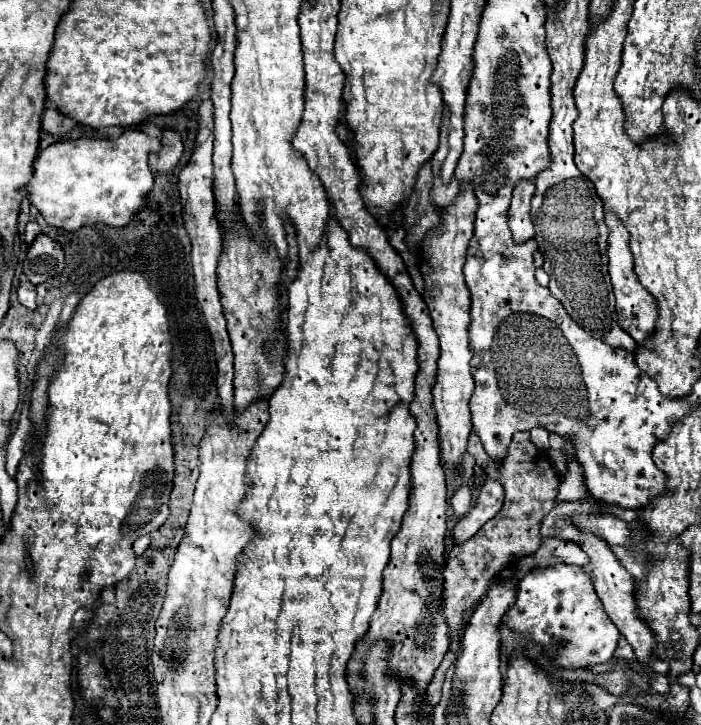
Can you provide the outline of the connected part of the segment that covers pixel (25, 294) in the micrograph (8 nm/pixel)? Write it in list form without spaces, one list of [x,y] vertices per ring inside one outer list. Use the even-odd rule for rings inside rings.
[[[28,280],[20,282],[18,288],[16,288],[16,294],[18,294],[18,302],[22,306],[26,306],[30,310],[36,308],[36,290],[34,290],[34,284],[32,282],[28,282]]]

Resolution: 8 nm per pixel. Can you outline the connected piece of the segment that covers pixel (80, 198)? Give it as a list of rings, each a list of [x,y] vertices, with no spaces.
[[[124,130],[118,138],[68,138],[54,142],[32,164],[32,180],[24,186],[28,200],[54,228],[78,230],[98,222],[126,226],[145,205],[153,188],[148,154],[158,148],[160,140],[142,130]]]

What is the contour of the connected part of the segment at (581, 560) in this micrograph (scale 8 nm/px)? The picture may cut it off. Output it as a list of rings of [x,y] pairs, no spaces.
[[[558,540],[558,562],[566,562],[566,564],[576,564],[576,566],[584,566],[588,562],[588,556],[580,550],[580,546],[576,546],[574,542],[566,542],[566,540]]]

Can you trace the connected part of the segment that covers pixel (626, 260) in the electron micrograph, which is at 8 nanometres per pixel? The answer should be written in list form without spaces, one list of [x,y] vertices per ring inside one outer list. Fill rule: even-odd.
[[[608,212],[606,214],[606,226],[610,230],[608,252],[606,252],[608,254],[608,274],[610,274],[614,296],[616,296],[618,324],[636,342],[644,342],[652,334],[652,328],[656,324],[656,300],[652,298],[652,294],[648,294],[648,290],[644,290],[640,286],[640,282],[634,274],[634,258],[632,258],[630,248],[628,248],[628,232],[626,232],[624,224],[620,220],[616,220],[616,216],[612,216],[612,212]]]

